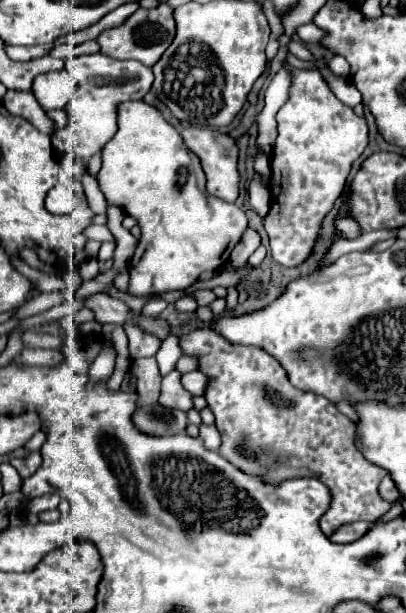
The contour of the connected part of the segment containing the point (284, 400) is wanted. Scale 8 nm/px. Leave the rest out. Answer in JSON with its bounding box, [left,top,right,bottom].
[178,329,390,537]

